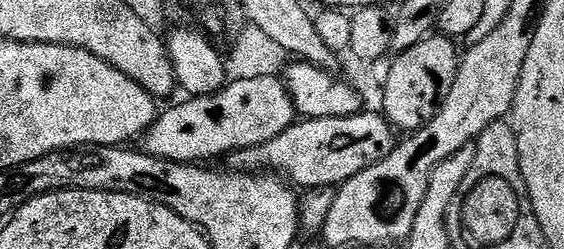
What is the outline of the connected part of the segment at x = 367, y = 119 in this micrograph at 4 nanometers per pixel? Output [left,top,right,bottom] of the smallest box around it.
[227,111,397,189]

